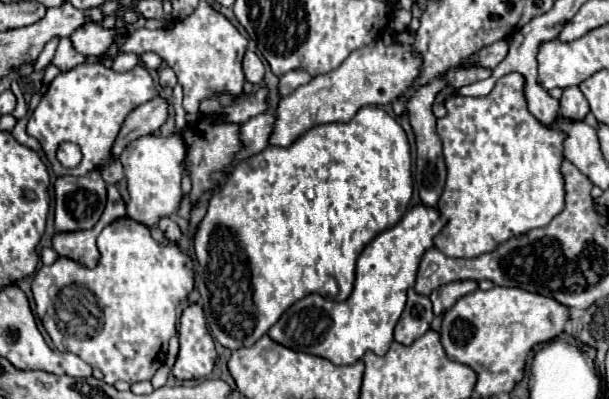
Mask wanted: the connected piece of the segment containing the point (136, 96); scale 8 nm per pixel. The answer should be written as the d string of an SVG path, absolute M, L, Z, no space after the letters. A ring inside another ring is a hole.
M79 64L67 72L61 72L49 84L45 96L29 118L27 134L37 138L47 154L47 160L55 176L83 176L103 162L103 168L111 162L111 146L131 110L157 96L155 84L147 68L137 64L129 72L115 72L101 64ZM61 142L75 142L81 148L83 160L77 168L63 168L55 160L55 150Z

